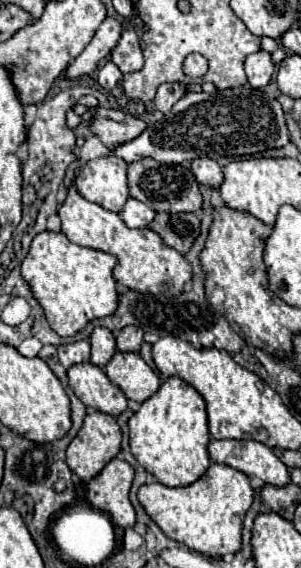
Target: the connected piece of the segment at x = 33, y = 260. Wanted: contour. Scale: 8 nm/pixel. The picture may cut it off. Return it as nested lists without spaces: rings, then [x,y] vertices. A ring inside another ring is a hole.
[[[42,231],[32,239],[30,251],[22,261],[22,277],[28,281],[32,295],[44,309],[50,327],[58,335],[70,337],[84,329],[88,321],[116,311],[118,293],[112,277],[114,265],[116,257],[110,253],[70,243],[64,233]]]

